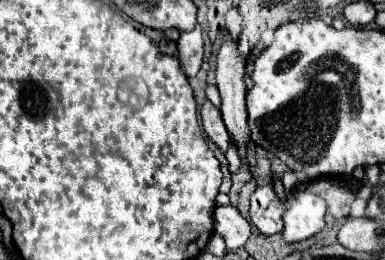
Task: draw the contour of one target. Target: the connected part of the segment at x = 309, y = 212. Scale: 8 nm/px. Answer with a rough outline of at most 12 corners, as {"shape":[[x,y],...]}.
{"shape":[[302,191],[284,213],[284,241],[324,229],[326,201]]}

